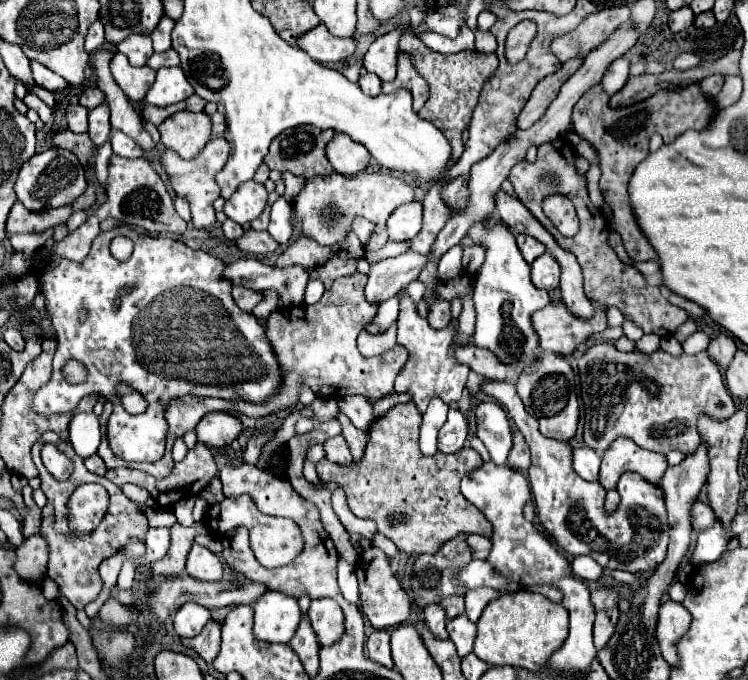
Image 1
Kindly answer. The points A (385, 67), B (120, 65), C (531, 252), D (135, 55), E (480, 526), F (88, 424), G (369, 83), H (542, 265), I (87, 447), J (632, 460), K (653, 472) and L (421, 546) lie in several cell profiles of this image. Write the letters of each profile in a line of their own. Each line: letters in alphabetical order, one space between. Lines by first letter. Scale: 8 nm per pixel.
A
B
C
D
E L
F I
G
H
J K

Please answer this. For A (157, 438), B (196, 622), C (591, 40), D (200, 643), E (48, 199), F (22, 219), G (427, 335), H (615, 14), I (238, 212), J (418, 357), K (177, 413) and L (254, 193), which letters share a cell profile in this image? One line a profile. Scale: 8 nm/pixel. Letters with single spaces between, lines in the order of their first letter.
A
B
C H
D
E
F
G J
I L
K

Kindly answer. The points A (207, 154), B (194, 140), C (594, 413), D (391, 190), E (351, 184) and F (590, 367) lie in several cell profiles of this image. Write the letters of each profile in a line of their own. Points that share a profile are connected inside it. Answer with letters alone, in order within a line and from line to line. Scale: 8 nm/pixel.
A
B
C F
D E

